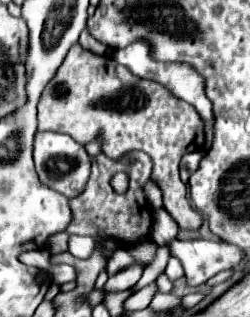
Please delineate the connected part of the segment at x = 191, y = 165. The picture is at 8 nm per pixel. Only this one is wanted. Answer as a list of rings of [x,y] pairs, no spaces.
[[[190,152],[190,154],[186,154],[182,158],[182,162],[180,162],[180,178],[182,178],[184,184],[188,184],[188,178],[198,168],[200,160],[202,160],[202,152]]]

